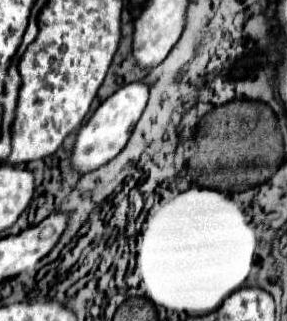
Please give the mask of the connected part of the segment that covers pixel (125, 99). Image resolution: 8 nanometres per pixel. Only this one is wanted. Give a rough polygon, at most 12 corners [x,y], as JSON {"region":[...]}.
{"region":[[128,83],[76,135],[74,171],[94,171],[126,145],[148,103]]}

